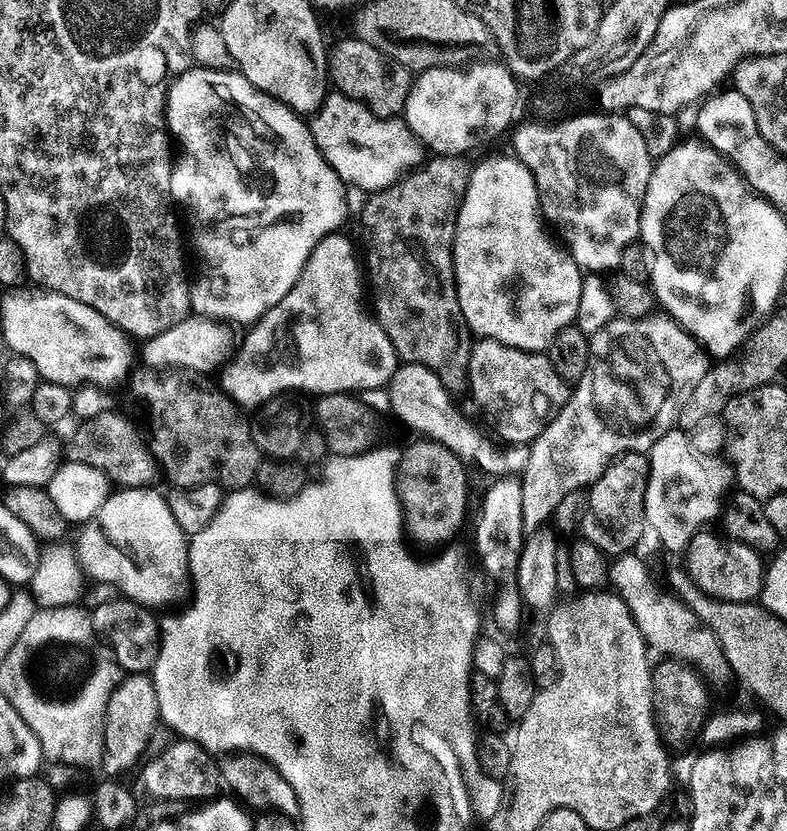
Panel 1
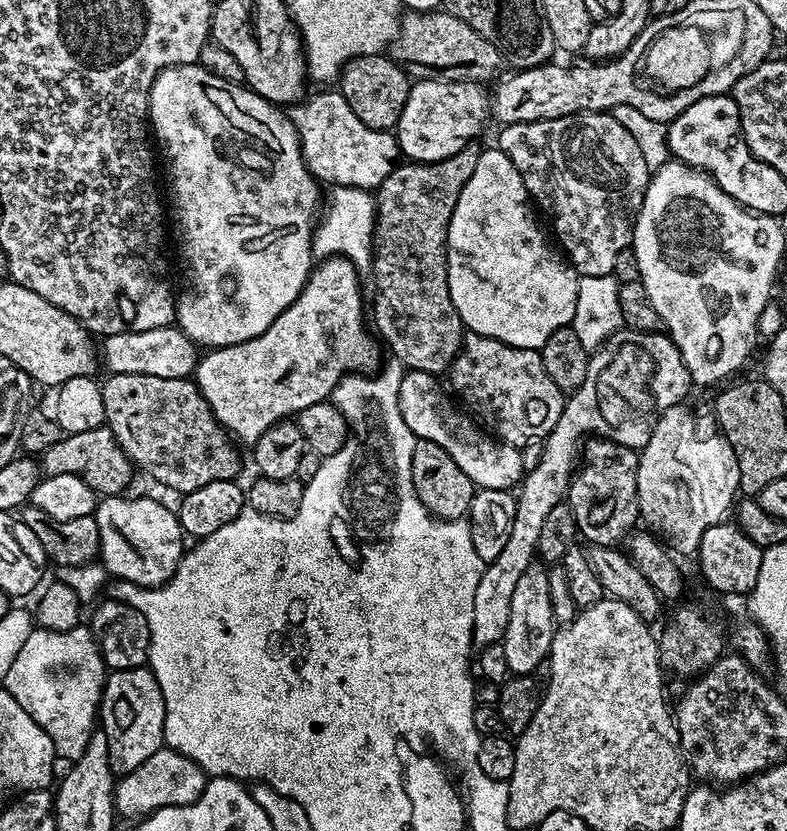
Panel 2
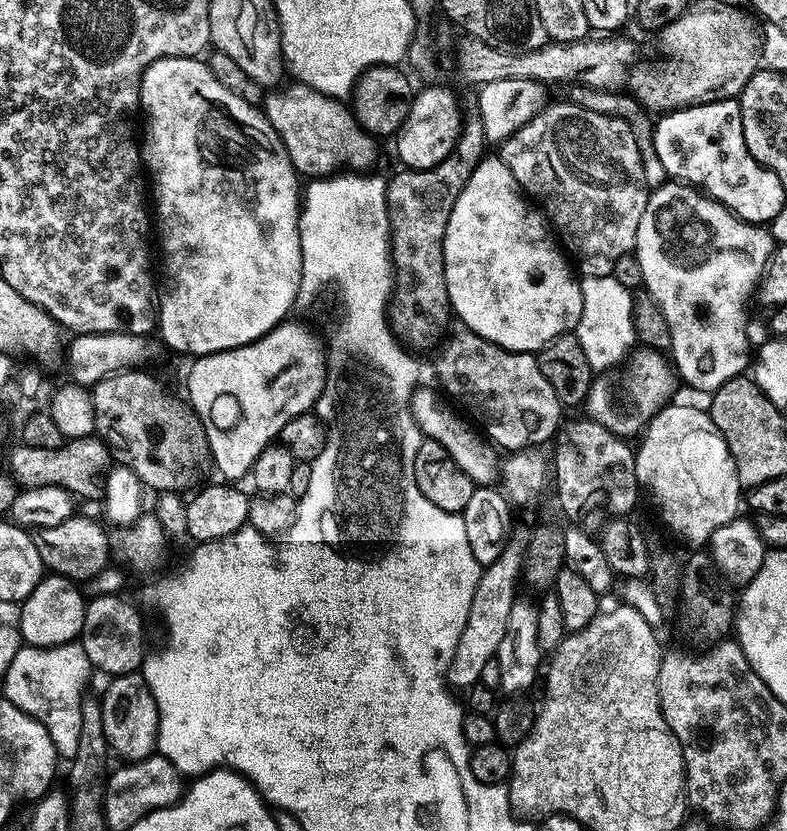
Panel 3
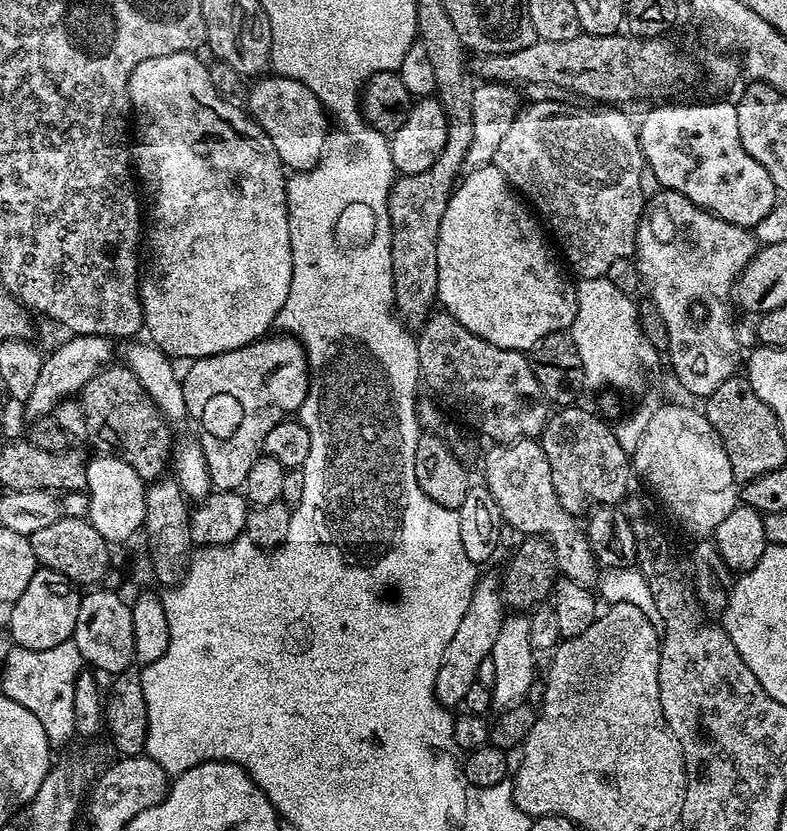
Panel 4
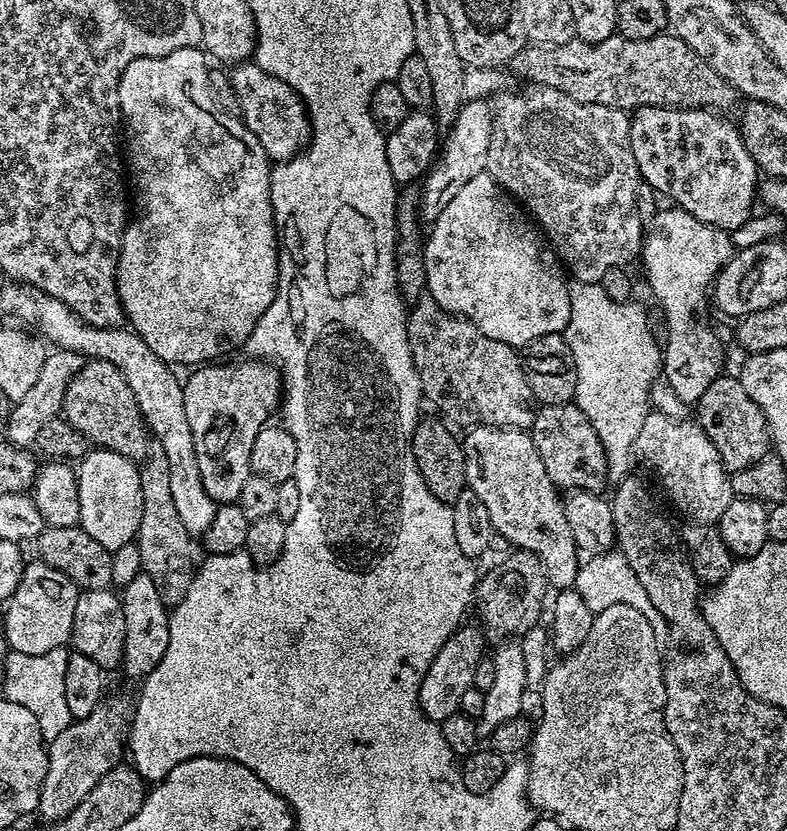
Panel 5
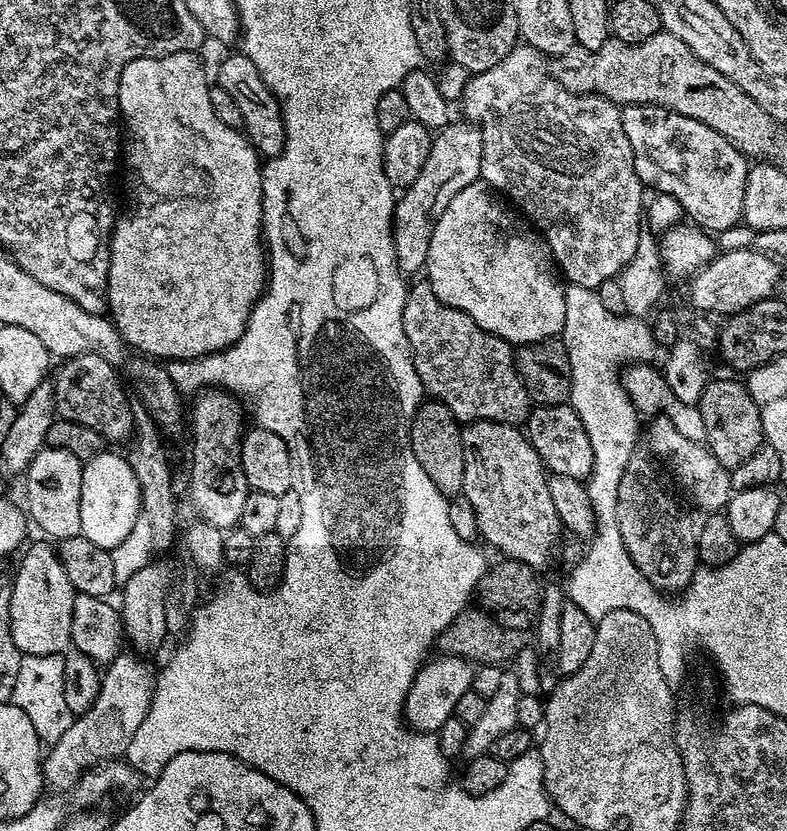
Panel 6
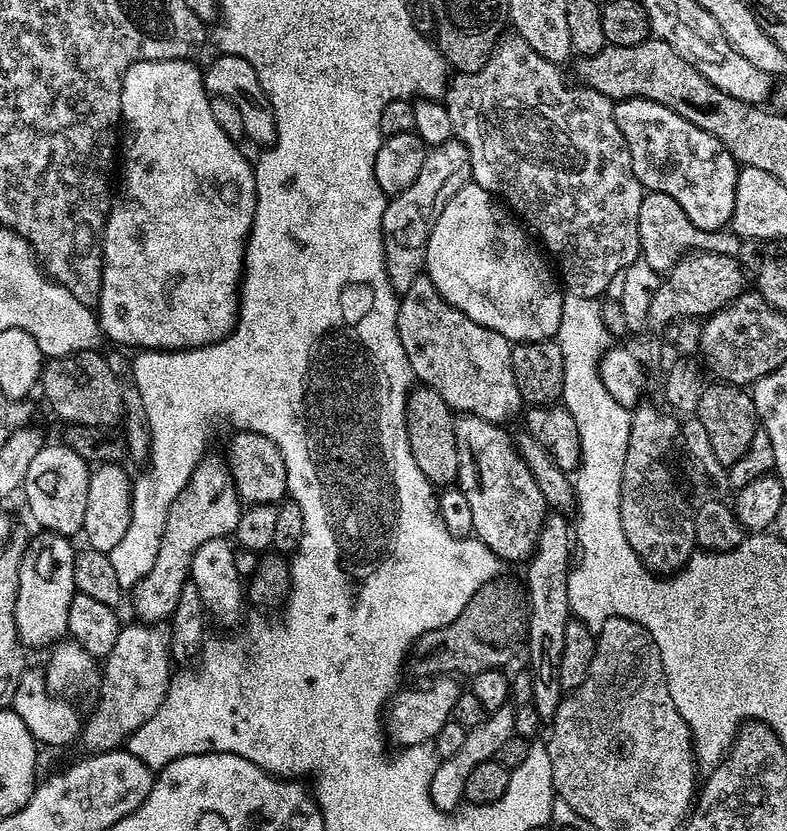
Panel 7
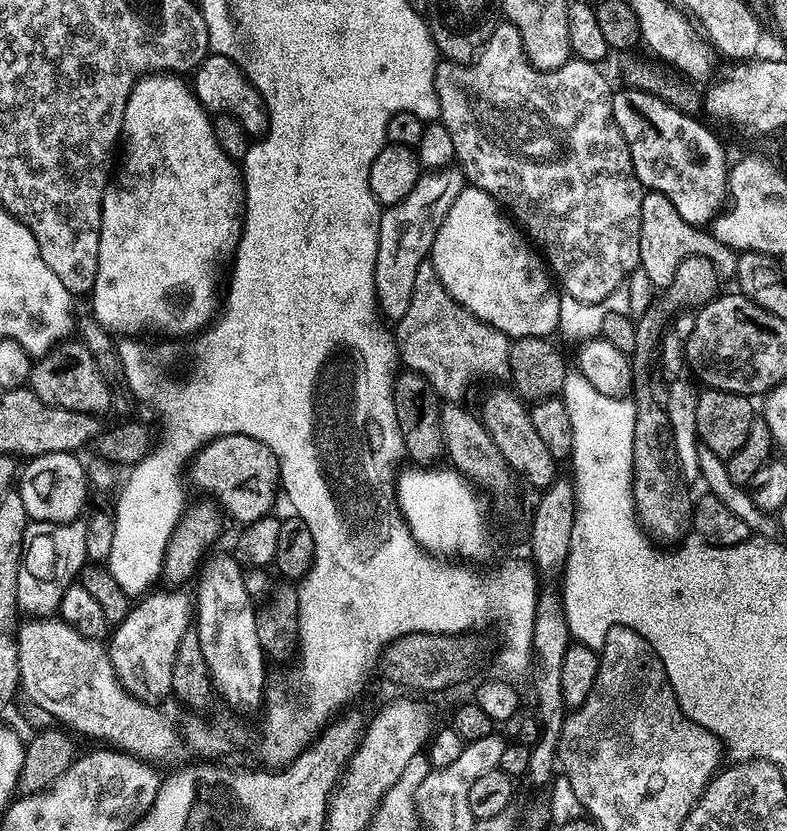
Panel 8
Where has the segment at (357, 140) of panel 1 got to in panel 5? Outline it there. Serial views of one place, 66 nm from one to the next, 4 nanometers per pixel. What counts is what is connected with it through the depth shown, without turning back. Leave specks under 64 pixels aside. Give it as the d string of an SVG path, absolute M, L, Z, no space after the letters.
M255 61L237 63L230 76L232 88L238 98L242 121L262 143L273 163L284 163L299 155L311 143L312 126L304 100L280 78L266 73Z

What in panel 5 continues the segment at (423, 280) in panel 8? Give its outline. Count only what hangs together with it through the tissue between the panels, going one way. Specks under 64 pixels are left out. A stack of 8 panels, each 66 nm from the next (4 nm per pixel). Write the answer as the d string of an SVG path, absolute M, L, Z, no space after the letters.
M429 296L421 297L409 309L407 336L423 397L427 401L429 399L453 425L531 429L537 414L536 401L524 372L523 361L512 345L484 335L478 326L456 313L446 311Z

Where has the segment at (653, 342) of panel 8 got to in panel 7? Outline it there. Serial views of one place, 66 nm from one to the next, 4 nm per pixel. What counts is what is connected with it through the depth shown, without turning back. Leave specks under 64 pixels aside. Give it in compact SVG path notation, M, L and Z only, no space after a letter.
M696 252L680 258L652 297L645 325L647 331L656 336L670 322L688 317L707 318L736 299L745 287L738 262L737 257L710 252Z

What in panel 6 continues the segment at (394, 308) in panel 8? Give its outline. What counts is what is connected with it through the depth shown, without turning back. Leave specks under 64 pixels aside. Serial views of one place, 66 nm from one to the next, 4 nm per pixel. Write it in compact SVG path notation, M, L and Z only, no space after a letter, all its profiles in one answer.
M449 122L433 135L430 154L426 158L426 166L422 166L422 174L414 178L409 188L403 189L396 201L396 211L392 213L392 241L396 264L405 277L412 278L419 268L421 271L427 265L434 226L438 218L442 218L442 210L450 206L450 198L454 198L458 190L466 190L466 186L481 179L482 134L477 125L463 123Z

